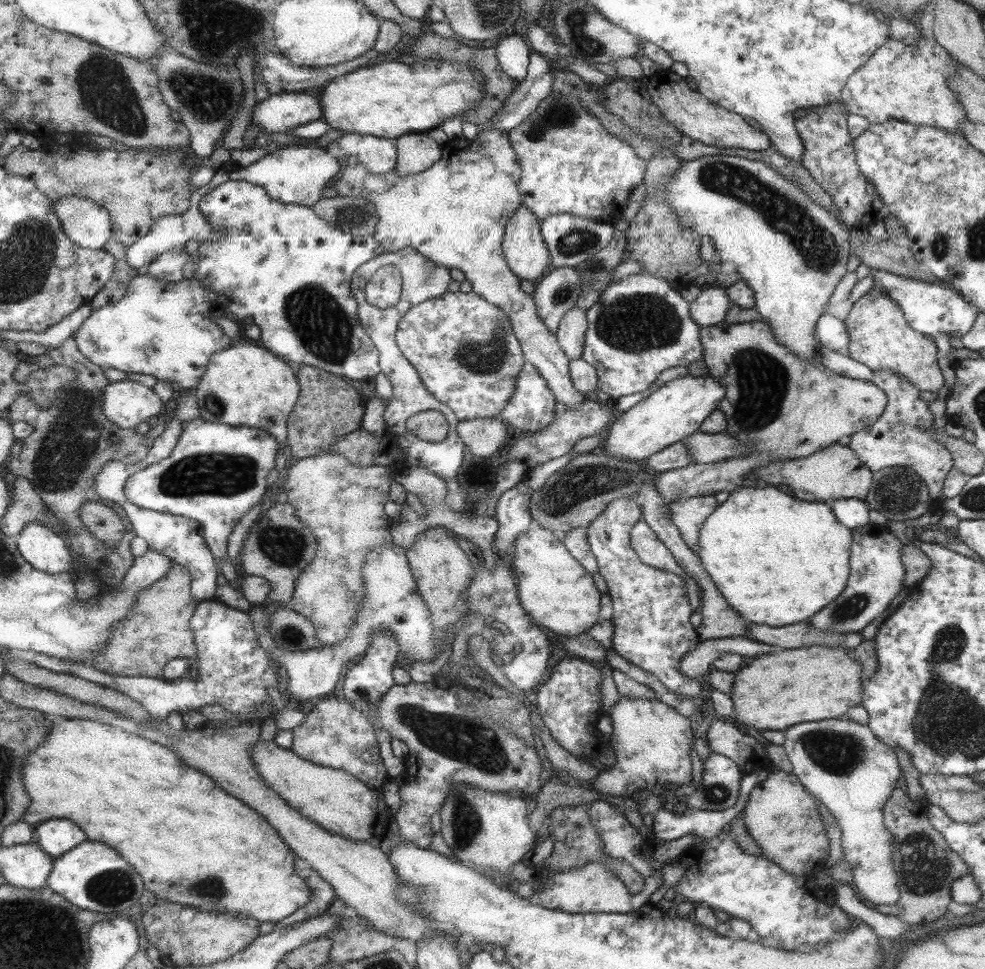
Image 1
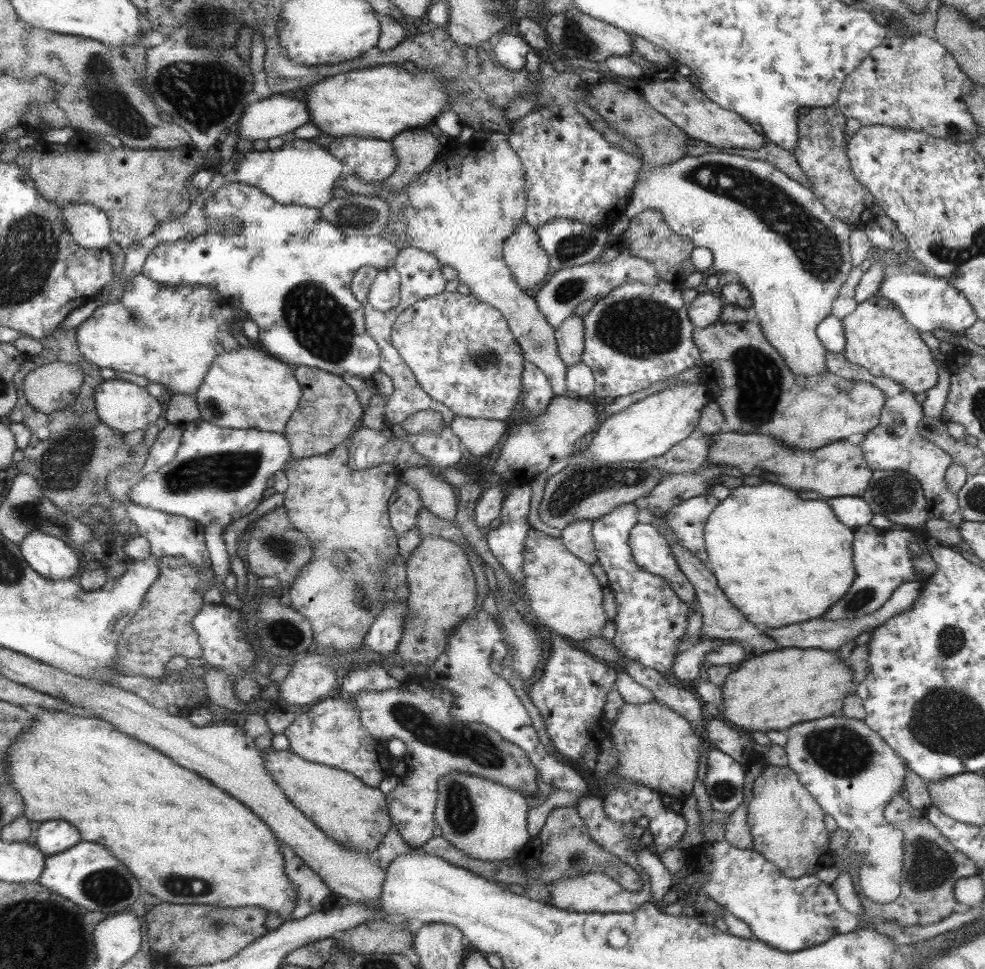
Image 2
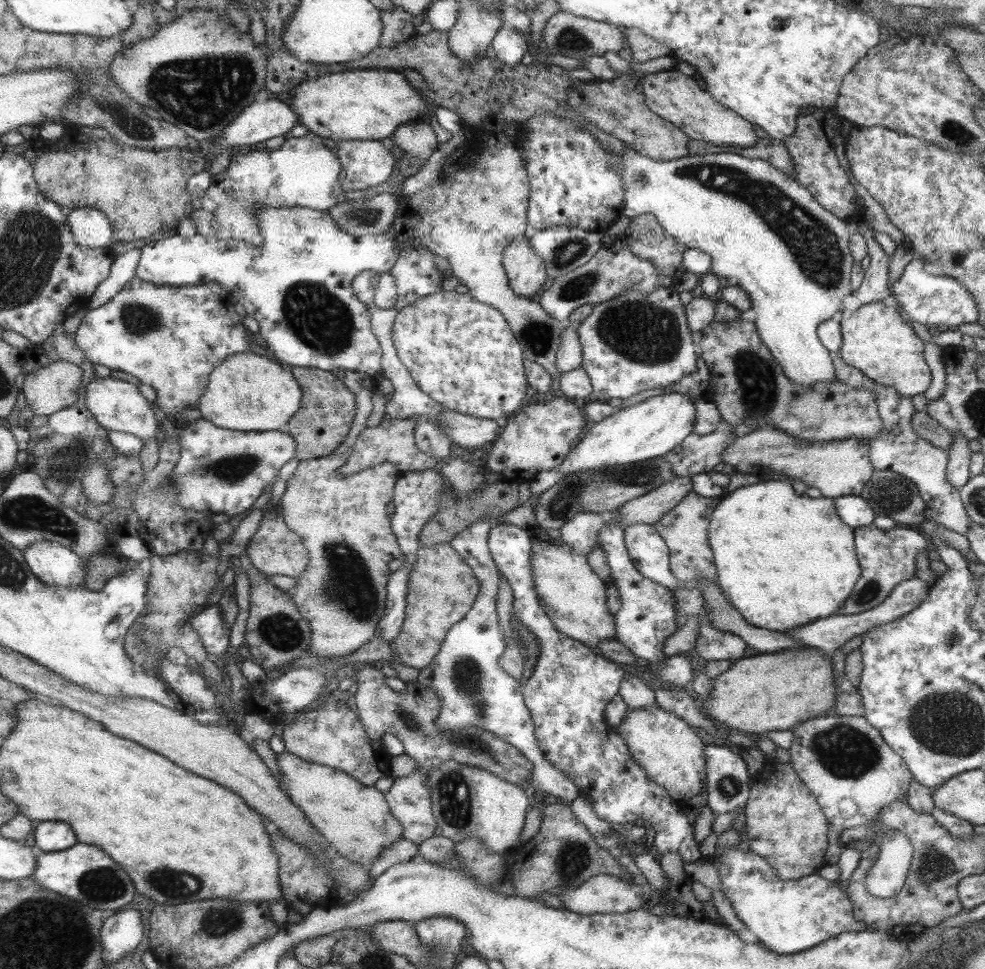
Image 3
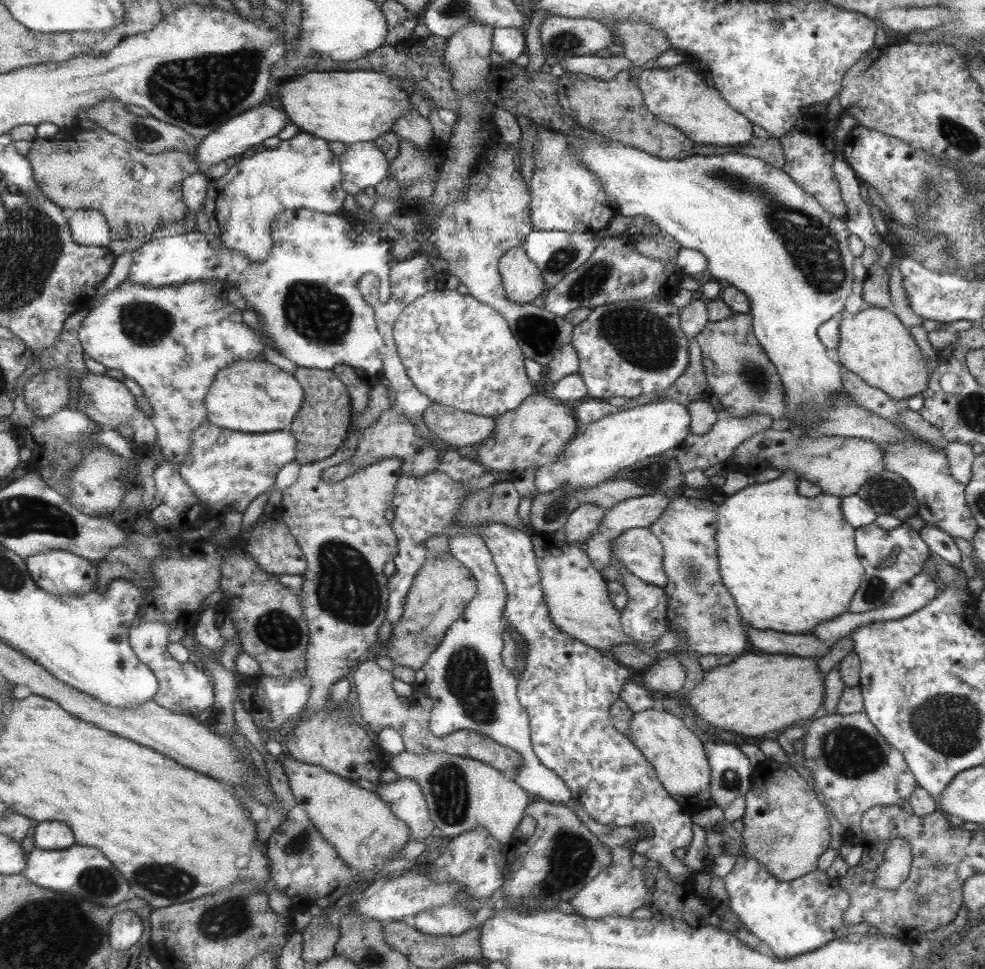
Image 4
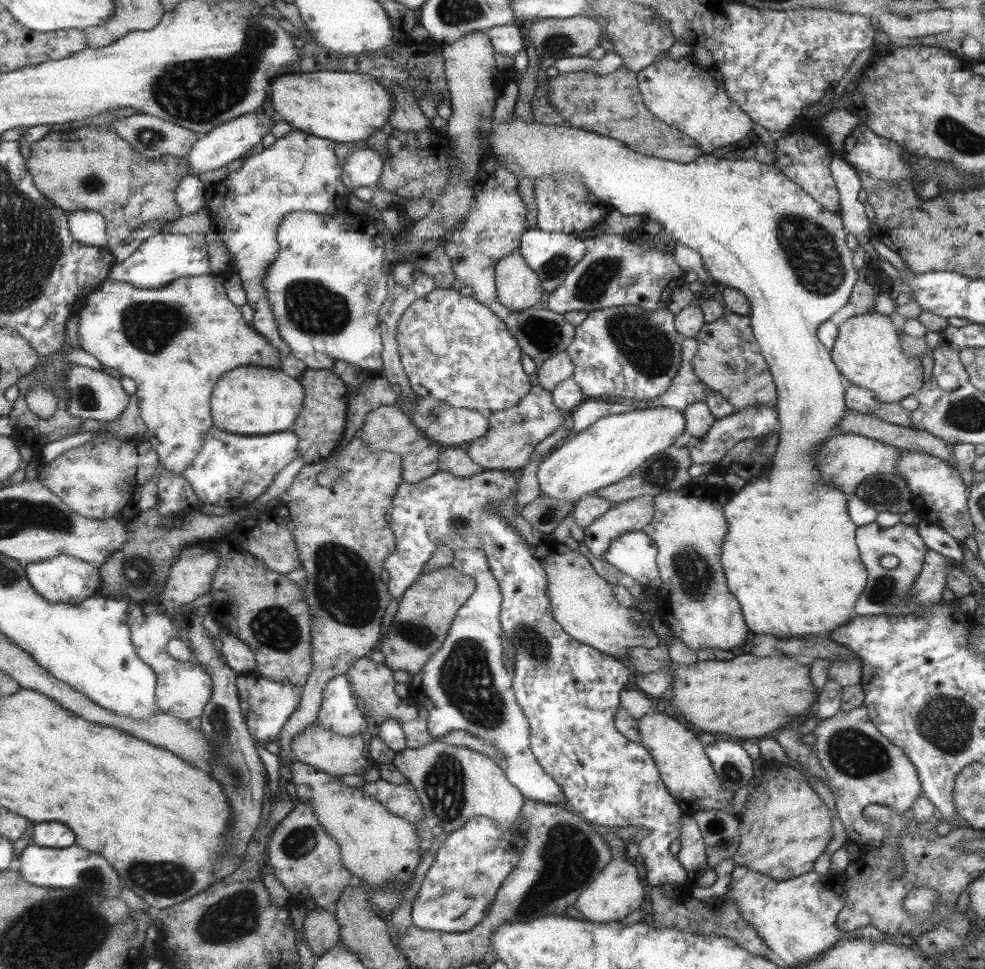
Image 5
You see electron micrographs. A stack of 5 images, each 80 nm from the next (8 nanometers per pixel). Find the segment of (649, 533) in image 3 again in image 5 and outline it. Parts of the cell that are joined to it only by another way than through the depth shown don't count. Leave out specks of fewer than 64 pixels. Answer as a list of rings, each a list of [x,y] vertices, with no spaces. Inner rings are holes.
[[[623,533],[615,541],[610,541],[600,559],[631,576],[644,587],[660,585],[659,568],[656,566],[656,543],[644,533]]]

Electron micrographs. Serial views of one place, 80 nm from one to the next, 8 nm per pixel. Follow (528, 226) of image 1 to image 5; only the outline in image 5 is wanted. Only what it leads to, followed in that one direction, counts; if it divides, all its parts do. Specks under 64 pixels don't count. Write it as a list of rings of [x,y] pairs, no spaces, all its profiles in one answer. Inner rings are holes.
[[[517,250],[496,264],[495,285],[501,306],[510,312],[521,312],[538,306],[545,293],[540,279]]]

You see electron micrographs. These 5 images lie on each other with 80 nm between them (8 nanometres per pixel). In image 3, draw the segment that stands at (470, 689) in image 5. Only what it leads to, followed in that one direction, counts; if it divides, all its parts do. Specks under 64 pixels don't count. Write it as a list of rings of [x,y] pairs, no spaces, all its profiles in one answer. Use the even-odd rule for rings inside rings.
[[[484,514],[480,516],[480,520],[458,532],[448,542],[476,575],[479,593],[464,618],[445,633],[439,652],[425,670],[430,673],[434,694],[440,702],[440,710],[435,720],[436,727],[439,730],[453,730],[462,726],[472,726],[495,734],[503,742],[516,747],[532,763],[532,771],[528,774],[528,780],[525,780],[528,788],[543,790],[545,794],[569,804],[579,796],[579,790],[573,786],[567,774],[551,766],[544,754],[541,754],[536,743],[531,714],[519,694],[519,688],[522,686],[519,686],[519,681],[509,676],[498,663],[505,646],[495,614],[499,574],[495,570],[494,560],[491,560],[492,556],[487,552],[488,530],[491,526],[490,520]]]

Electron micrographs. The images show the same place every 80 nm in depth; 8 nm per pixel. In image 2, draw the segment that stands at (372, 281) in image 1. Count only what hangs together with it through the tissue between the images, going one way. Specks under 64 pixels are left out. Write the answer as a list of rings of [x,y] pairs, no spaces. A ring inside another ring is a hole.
[[[230,182],[221,188],[218,188],[211,198],[205,201],[204,215],[207,218],[209,227],[204,236],[195,236],[191,241],[183,240],[164,242],[157,245],[152,253],[149,253],[148,259],[145,261],[142,274],[147,278],[152,278],[153,282],[165,285],[201,285],[212,287],[217,294],[234,306],[235,309],[247,312],[247,318],[252,320],[259,328],[258,340],[256,344],[265,351],[273,359],[280,360],[283,363],[289,363],[293,366],[307,366],[323,370],[329,374],[341,376],[341,374],[349,374],[351,376],[359,376],[359,378],[371,378],[375,373],[380,371],[380,350],[377,344],[369,338],[363,324],[363,307],[359,300],[356,300],[354,294],[349,290],[351,278],[355,271],[359,271],[361,266],[373,266],[377,269],[376,277],[371,283],[367,300],[372,308],[376,311],[389,311],[398,305],[399,294],[399,275],[393,267],[393,261],[397,256],[398,247],[396,247],[388,239],[379,235],[368,237],[350,237],[341,234],[335,226],[321,218],[320,212],[313,207],[287,205],[275,202],[269,198],[267,194],[259,190],[256,186],[241,184],[240,182]]]

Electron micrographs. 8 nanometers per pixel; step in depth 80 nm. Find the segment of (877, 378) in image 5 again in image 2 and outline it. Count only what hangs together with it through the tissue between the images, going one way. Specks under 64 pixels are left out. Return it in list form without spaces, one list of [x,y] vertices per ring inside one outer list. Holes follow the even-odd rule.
[[[876,295],[857,303],[856,309],[840,319],[847,345],[841,353],[848,362],[864,367],[873,376],[896,380],[905,390],[919,394],[933,387],[937,380],[935,364],[927,346],[919,340],[912,323],[901,316],[901,311],[889,299]]]

